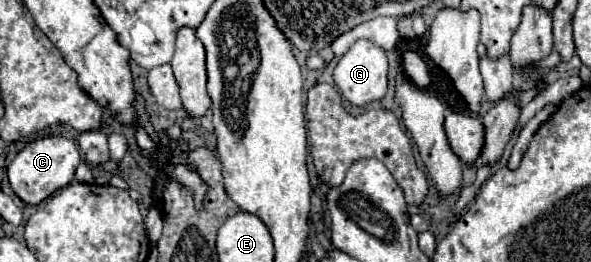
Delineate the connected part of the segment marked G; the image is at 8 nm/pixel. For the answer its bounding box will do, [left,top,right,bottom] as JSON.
[333,40,387,106]

